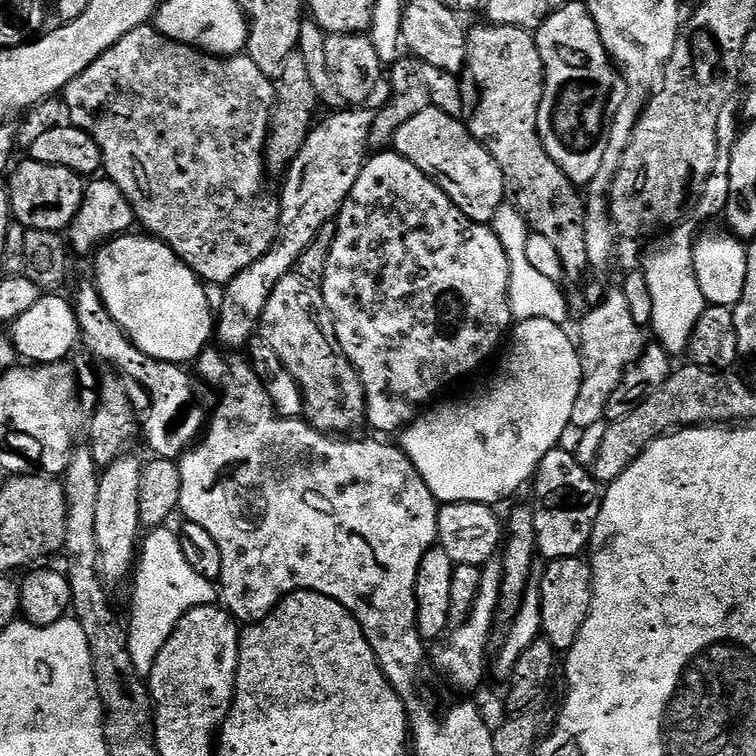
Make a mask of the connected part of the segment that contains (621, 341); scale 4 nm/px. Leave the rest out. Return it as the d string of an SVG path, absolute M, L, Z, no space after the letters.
M605 291L602 299L593 303L590 308L592 309L585 314L584 321L580 324L580 336L578 335L582 382L578 390L578 399L574 401L571 422L573 429L592 428L604 420L606 402L610 394L614 394L628 367L644 353L646 347L645 329L634 322L624 291Z

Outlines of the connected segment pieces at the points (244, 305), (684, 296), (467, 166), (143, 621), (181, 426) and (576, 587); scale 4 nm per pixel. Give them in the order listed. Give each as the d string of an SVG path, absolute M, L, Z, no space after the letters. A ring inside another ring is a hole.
M364 106L355 108L358 109L331 113L324 122L319 121L303 144L298 158L285 173L286 180L278 198L280 229L275 242L262 258L225 285L220 304L218 300L218 319L214 324L214 332L218 340L220 336L225 349L240 350L252 335L257 335L266 302L274 287L282 278L291 275L298 258L314 240L314 235L328 220L339 215L341 206L354 188L368 160L367 142L375 116L372 110L368 111Z
M739 95L731 96L722 105L721 113L718 114L718 150L715 152L714 169L699 189L687 216L662 235L651 239L640 263L653 302L650 332L652 330L656 335L653 337L673 358L683 357L687 353L690 338L698 326L698 318L702 318L706 307L707 300L694 273L693 246L700 232L698 228L710 218L721 217L729 201L730 158L740 133L738 118L741 119L742 111L743 101Z
M437 108L422 110L422 114L414 114L410 122L397 130L394 151L414 162L414 166L432 179L466 218L475 224L491 225L498 206L506 200L504 175L498 162L494 162L492 155L460 123L457 117Z
M168 526L151 529L138 548L138 563L134 568L136 585L132 588L132 624L129 623L127 629L128 639L134 642L132 656L143 663L156 661L162 646L166 646L170 634L174 634L178 622L187 612L216 604L218 600L217 585L202 578L202 574L186 562L180 537L170 529Z
M95 283L80 284L73 297L73 308L78 318L83 347L96 358L118 369L127 379L132 378L140 384L150 398L150 406L142 416L142 436L146 438L149 448L159 459L176 460L191 447L197 433L201 431L202 420L196 412L183 412L192 400L190 378L181 365L166 363L150 358L142 350L138 350L117 323L110 318L101 302L100 292ZM197 431L197 432L196 432ZM196 432L196 433L195 433Z
M580 556L558 558L547 561L544 573L539 573L538 587L540 589L540 613L543 639L550 642L557 653L567 654L578 642L578 634L582 626L586 626L586 618L592 605L592 566L587 559Z

